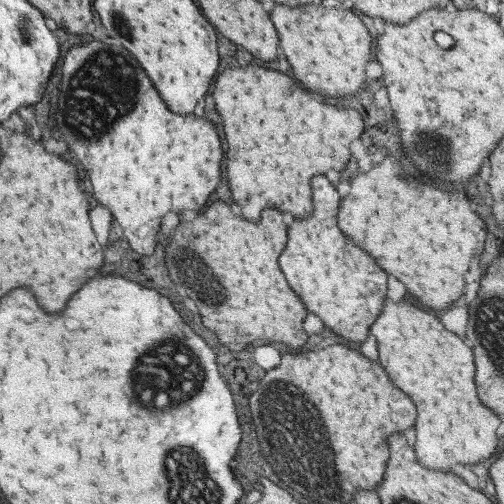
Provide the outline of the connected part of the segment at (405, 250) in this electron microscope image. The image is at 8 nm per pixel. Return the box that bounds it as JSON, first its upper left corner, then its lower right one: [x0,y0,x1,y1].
[337,158,486,310]

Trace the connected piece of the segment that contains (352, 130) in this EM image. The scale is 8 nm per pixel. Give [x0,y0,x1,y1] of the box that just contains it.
[214,66,364,222]

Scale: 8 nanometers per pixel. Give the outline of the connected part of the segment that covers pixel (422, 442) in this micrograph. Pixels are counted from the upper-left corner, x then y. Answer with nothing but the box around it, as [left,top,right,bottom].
[372,300,500,472]

